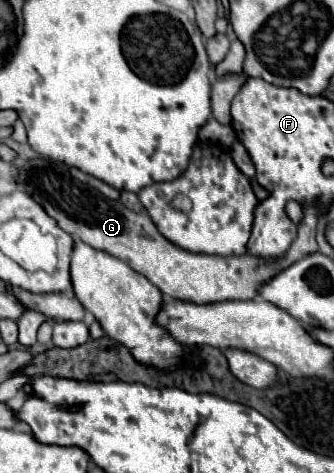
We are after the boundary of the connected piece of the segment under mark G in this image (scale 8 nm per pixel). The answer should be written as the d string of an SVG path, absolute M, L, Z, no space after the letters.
M38 158L24 162L20 166L20 184L22 188L34 196L36 202L44 206L44 210L58 222L58 226L82 242L90 244L96 250L104 250L130 268L146 276L154 286L160 288L164 296L194 302L194 304L214 304L226 300L252 300L260 286L268 282L272 276L302 260L304 256L318 252L316 244L316 222L318 214L314 206L304 208L304 220L298 226L298 236L284 258L276 262L266 262L258 256L242 254L242 256L208 256L208 254L192 254L182 250L180 246L166 240L146 212L134 212L126 208L118 200L106 200L94 188L70 178L70 172L64 164L52 162L48 158Z

